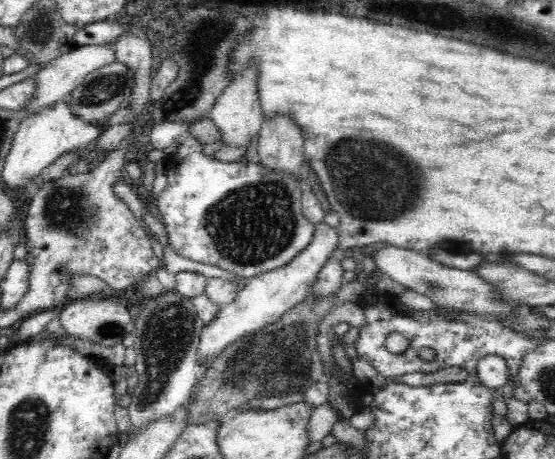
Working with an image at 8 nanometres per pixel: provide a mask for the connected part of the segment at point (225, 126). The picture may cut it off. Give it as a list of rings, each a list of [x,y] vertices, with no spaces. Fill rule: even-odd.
[[[256,65],[246,67],[242,73],[236,75],[236,79],[224,89],[220,98],[214,103],[208,118],[219,128],[222,133],[223,145],[248,146],[253,137],[260,132],[262,119],[262,107],[258,99],[258,69]]]

